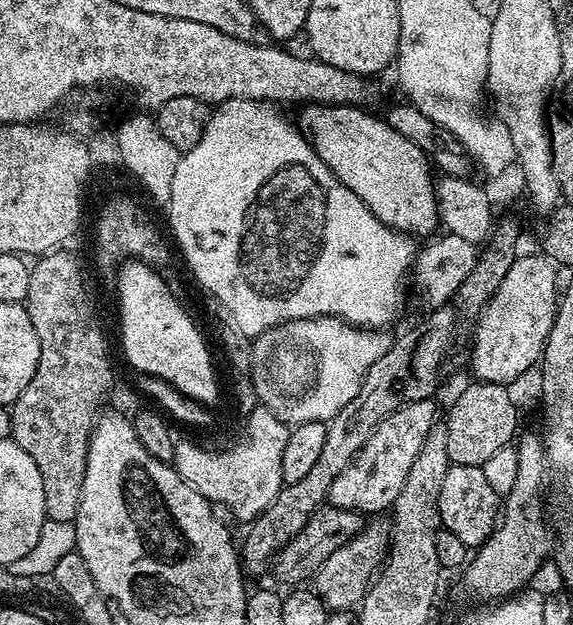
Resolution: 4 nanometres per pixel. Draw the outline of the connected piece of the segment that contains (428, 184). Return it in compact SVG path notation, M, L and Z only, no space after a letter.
M307 104L302 110L298 129L309 135L317 156L321 156L349 192L361 196L365 208L369 208L381 224L403 236L436 233L440 225L436 179L431 178L433 166L424 150L417 148L413 140L405 140L401 132L393 132L382 117L374 118L367 114L371 112L358 106Z

